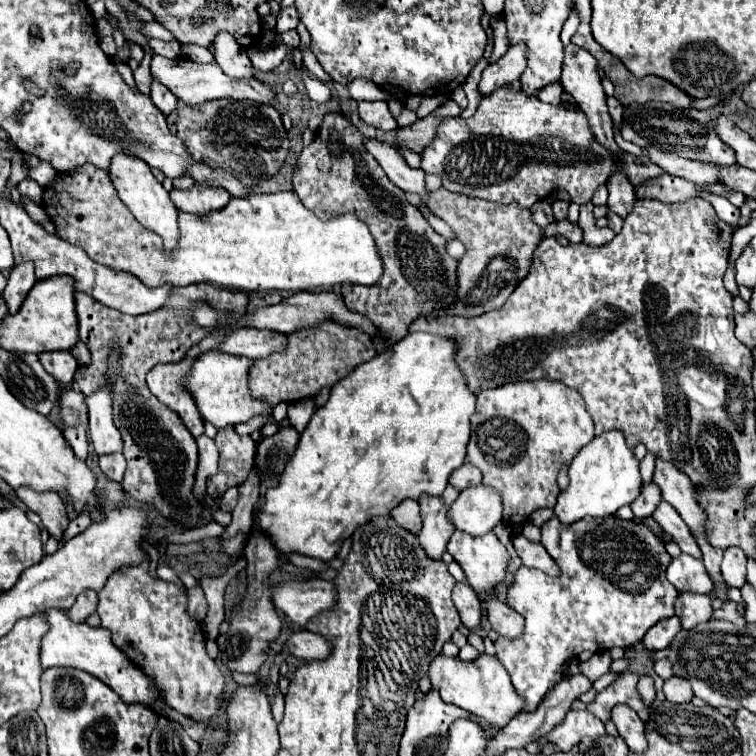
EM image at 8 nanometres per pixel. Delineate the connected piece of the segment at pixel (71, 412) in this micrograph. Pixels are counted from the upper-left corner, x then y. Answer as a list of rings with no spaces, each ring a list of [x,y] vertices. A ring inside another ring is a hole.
[[[67,389],[61,395],[61,411],[65,421],[65,437],[77,455],[79,461],[87,459],[87,411],[85,411],[85,395],[75,389]]]

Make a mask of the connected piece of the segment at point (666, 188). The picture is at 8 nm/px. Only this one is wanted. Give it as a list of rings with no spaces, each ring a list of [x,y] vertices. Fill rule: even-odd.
[[[665,173],[661,179],[657,179],[657,183],[649,183],[649,187],[641,187],[641,191],[635,193],[637,197],[653,197],[661,201],[689,201],[697,199],[701,195],[701,189],[697,183]]]

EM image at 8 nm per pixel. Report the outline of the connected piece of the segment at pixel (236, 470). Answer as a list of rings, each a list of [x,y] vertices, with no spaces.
[[[229,425],[219,429],[215,437],[219,449],[219,469],[207,479],[207,493],[211,497],[221,497],[229,487],[239,487],[249,477],[255,457],[255,441],[247,435],[237,435],[235,427]]]

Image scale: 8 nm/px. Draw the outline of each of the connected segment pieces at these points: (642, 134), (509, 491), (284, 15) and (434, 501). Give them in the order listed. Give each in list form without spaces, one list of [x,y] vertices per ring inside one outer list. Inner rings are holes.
[[[633,103],[627,105],[623,111],[621,121],[621,135],[625,141],[631,141],[639,145],[641,149],[657,147],[661,151],[677,151],[677,155],[685,159],[697,159],[717,165],[735,165],[735,151],[725,145],[719,135],[715,133],[717,117],[721,117],[723,107],[711,107],[711,109],[677,109],[673,105],[663,103]]]
[[[541,379],[541,381],[517,381],[517,383],[507,383],[507,385],[501,385],[501,387],[495,387],[495,389],[483,389],[477,393],[477,413],[473,415],[471,419],[471,441],[469,441],[469,447],[467,447],[467,463],[475,465],[481,469],[483,473],[483,483],[485,485],[491,485],[495,487],[501,497],[503,497],[503,521],[509,523],[509,525],[521,525],[529,519],[529,515],[535,511],[535,509],[541,509],[541,507],[555,507],[557,503],[557,497],[561,493],[559,485],[557,485],[557,475],[561,471],[563,465],[569,465],[573,461],[573,457],[577,455],[577,451],[589,443],[591,439],[595,437],[593,433],[593,421],[591,421],[591,415],[587,413],[585,409],[585,403],[581,399],[581,395],[575,391],[575,389],[569,389],[567,385],[563,385],[561,381],[551,381],[551,379]]]
[[[295,7],[281,9],[281,13],[279,13],[279,17],[277,17],[277,27],[275,27],[275,31],[277,31],[277,33],[289,31],[289,29],[293,29],[297,23],[299,23],[299,15],[297,15],[297,9],[295,9]]]
[[[447,485],[447,489],[439,497],[431,497],[431,495],[419,497],[423,529],[417,533],[417,537],[421,539],[421,545],[425,547],[425,551],[433,555],[433,559],[439,559],[443,555],[449,543],[449,537],[455,531],[447,513],[451,509],[451,503],[457,499],[457,495],[459,495],[459,489],[455,489],[453,485]]]

